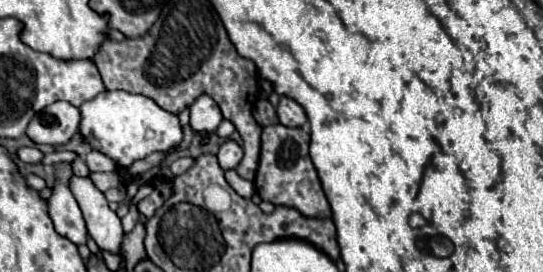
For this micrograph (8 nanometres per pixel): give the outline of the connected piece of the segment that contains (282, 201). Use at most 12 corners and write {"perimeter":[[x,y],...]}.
{"perimeter":[[264,127],[254,185],[302,217],[332,215],[310,133]]}

